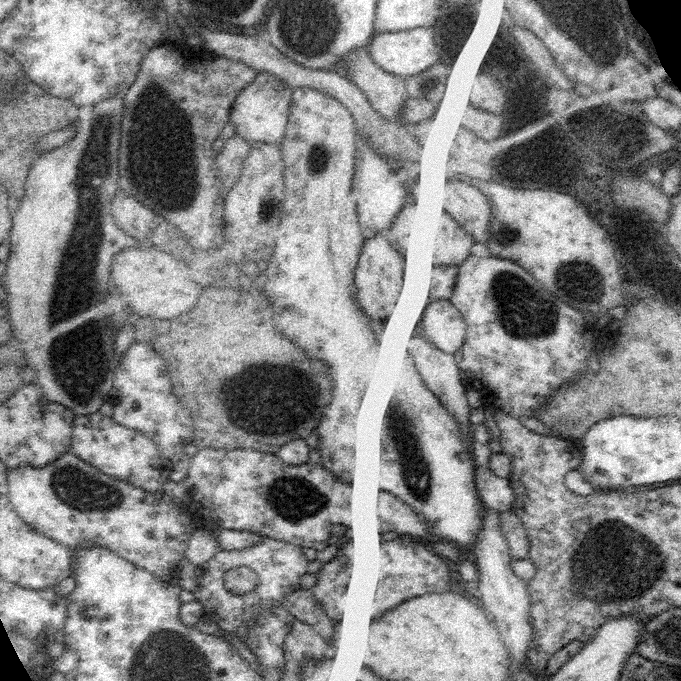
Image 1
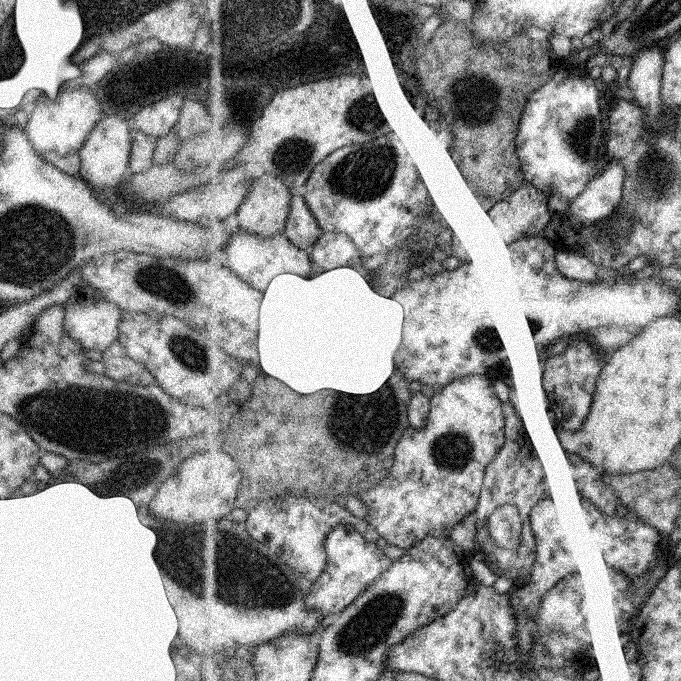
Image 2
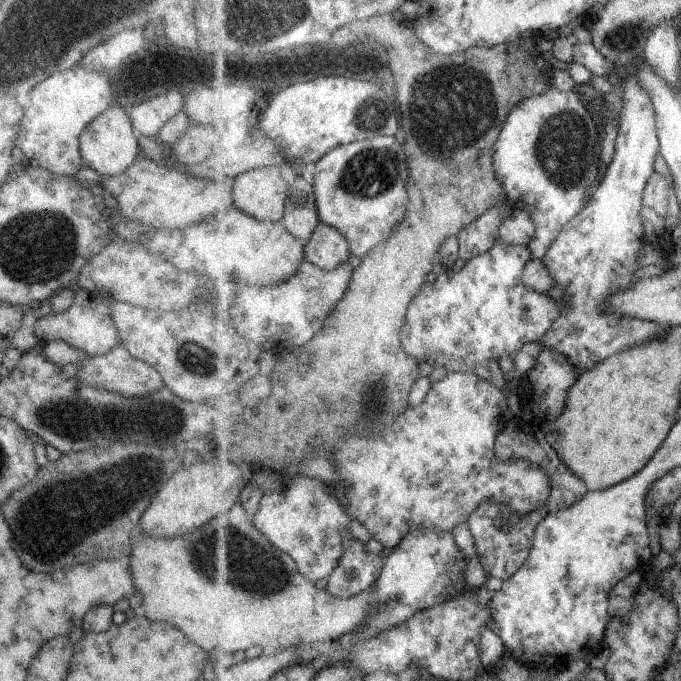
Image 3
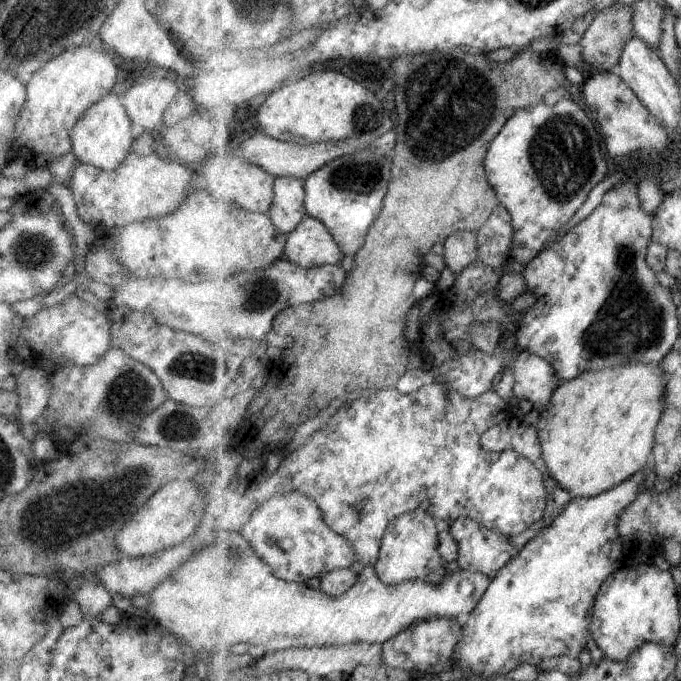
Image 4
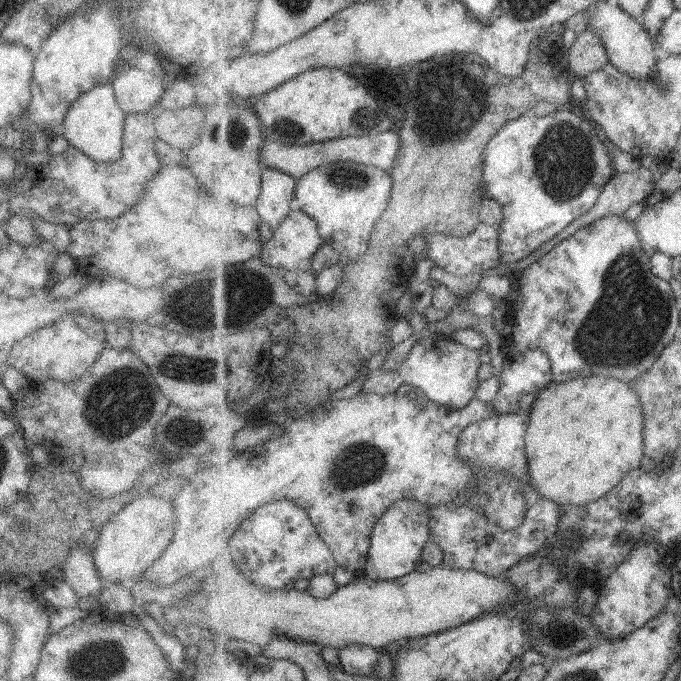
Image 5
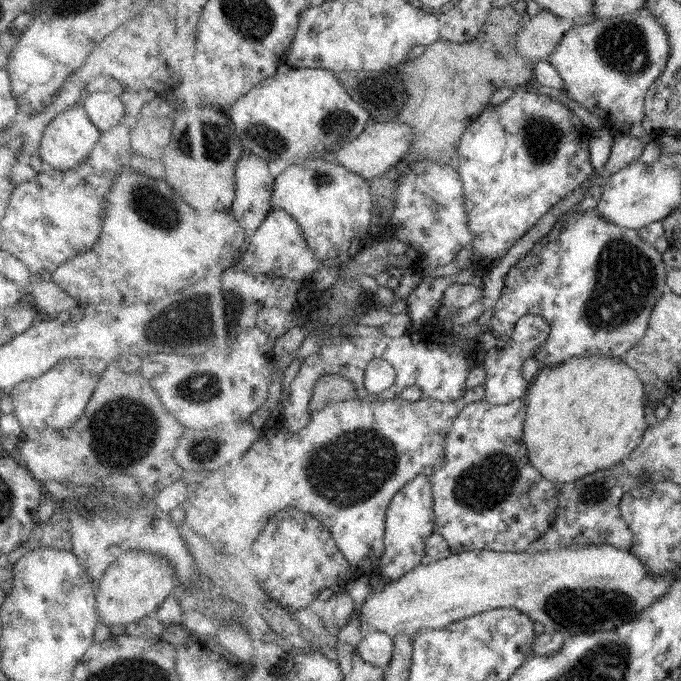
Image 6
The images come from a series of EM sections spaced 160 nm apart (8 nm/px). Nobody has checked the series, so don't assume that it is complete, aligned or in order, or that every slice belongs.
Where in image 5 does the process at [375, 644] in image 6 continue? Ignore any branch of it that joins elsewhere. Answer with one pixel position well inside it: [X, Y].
[356, 660]

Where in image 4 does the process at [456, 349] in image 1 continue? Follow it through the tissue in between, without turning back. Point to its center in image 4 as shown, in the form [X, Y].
[311, 245]

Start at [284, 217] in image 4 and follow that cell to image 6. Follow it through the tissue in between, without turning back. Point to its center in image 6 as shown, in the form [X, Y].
[255, 184]

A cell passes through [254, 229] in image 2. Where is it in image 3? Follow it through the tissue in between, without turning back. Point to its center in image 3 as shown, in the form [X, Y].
[262, 193]

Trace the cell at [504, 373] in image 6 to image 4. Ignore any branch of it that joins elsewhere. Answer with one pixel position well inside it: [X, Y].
[535, 380]

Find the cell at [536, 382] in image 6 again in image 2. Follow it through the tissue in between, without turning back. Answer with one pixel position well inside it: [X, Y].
[648, 393]

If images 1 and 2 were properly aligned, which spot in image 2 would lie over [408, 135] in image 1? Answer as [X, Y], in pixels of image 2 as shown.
[180, 189]

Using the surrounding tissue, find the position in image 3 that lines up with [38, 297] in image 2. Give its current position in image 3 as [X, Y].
[47, 294]

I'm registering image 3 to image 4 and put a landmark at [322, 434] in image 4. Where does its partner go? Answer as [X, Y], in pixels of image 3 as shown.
[322, 434]

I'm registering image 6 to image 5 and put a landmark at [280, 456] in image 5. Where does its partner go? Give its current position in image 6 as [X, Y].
[294, 462]

